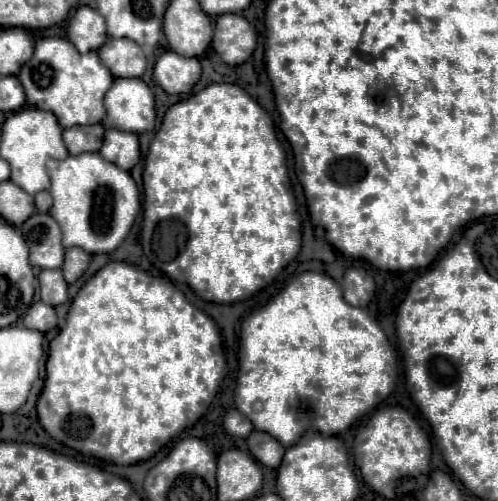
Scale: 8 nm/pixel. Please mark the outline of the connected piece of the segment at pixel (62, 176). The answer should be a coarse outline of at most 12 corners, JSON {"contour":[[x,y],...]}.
{"contour":[[98,153],[50,159],[64,247],[110,253],[140,193]]}

